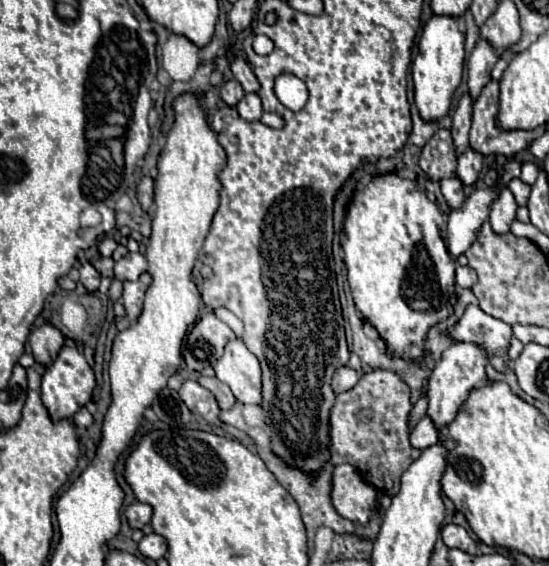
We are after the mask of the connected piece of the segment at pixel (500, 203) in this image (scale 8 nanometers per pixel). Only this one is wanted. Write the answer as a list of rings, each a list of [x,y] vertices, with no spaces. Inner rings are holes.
[[[505,188],[505,190],[501,192],[501,196],[495,200],[493,208],[491,208],[491,216],[489,216],[491,228],[493,228],[497,234],[509,232],[509,226],[511,226],[511,222],[515,220],[515,212],[517,212],[515,196],[511,194],[509,188]]]

